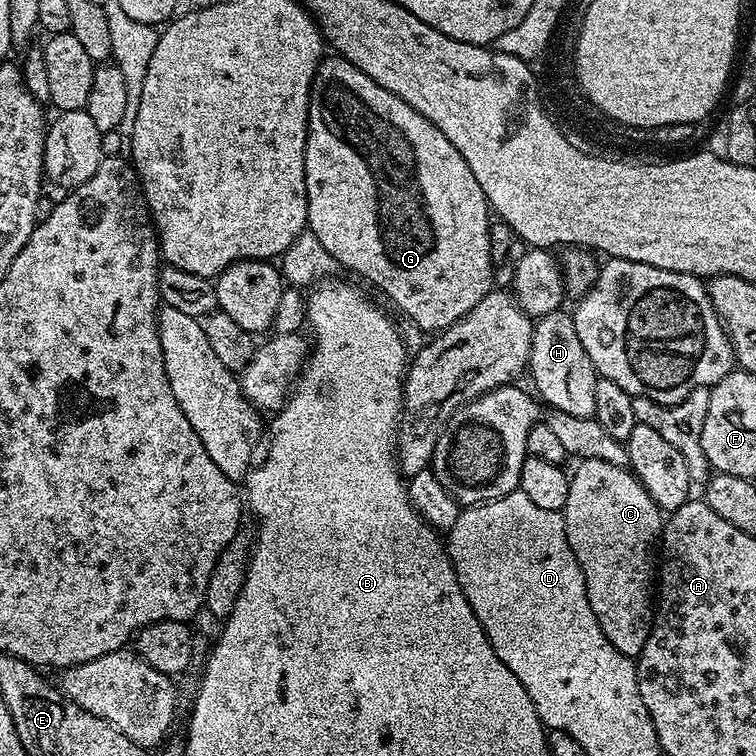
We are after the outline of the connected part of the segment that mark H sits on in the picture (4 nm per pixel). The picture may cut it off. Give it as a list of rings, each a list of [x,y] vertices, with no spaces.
[[[567,311],[551,312],[535,321],[527,371],[530,376],[532,372],[532,380],[537,388],[535,391],[545,405],[549,404],[549,409],[565,412],[574,418],[595,417],[594,386],[598,373],[590,362],[590,354],[586,354],[586,346],[582,346],[582,338],[578,338],[578,330],[574,330],[574,322]]]

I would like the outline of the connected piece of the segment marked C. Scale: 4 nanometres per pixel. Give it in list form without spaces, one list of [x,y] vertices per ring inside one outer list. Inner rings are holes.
[[[601,459],[581,460],[575,466],[569,477],[570,491],[562,513],[567,541],[578,558],[590,608],[598,618],[603,633],[619,653],[635,659],[645,648],[646,638],[652,629],[656,557],[664,516],[628,468],[613,466]]]

